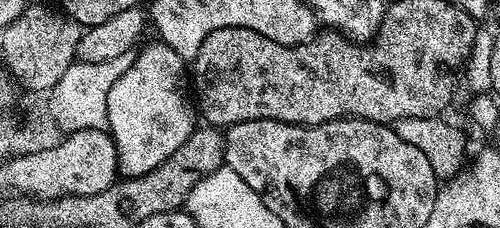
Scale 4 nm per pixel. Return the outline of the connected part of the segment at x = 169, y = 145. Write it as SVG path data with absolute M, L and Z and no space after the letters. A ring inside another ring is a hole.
M153 40L149 46L143 46L139 47L138 53L129 61L126 72L122 72L122 76L118 76L118 80L114 80L114 84L110 88L110 96L106 100L107 131L112 135L116 145L116 164L119 173L125 179L137 178L158 168L158 164L162 164L162 160L166 160L174 152L178 152L178 148L182 148L182 144L186 144L186 140L194 129L193 107L190 102L190 107L188 107L188 102L184 99L183 92L180 91L180 77L183 74L185 77L186 74L185 59L180 58L178 52L174 52L174 48L170 48L159 40Z

